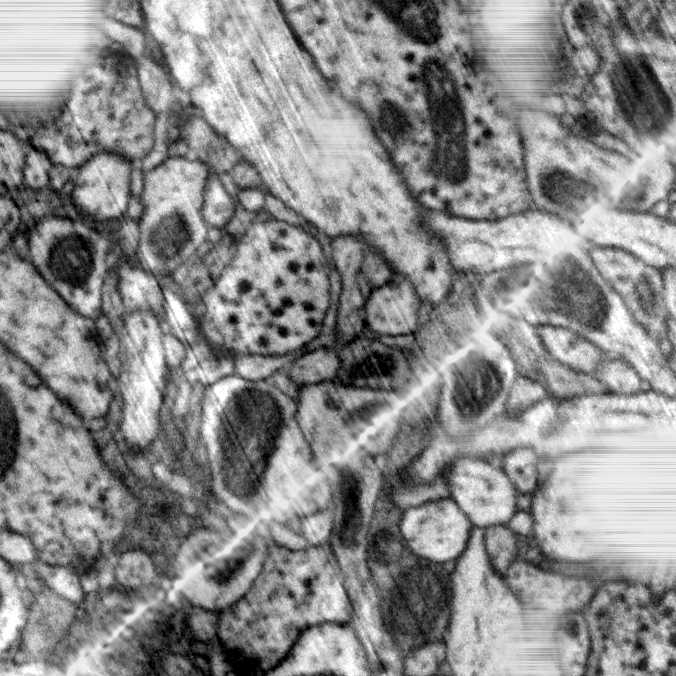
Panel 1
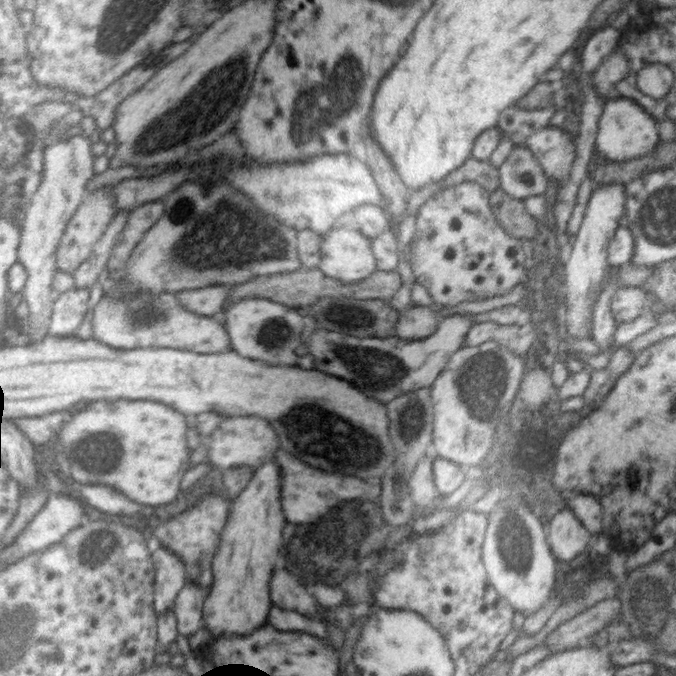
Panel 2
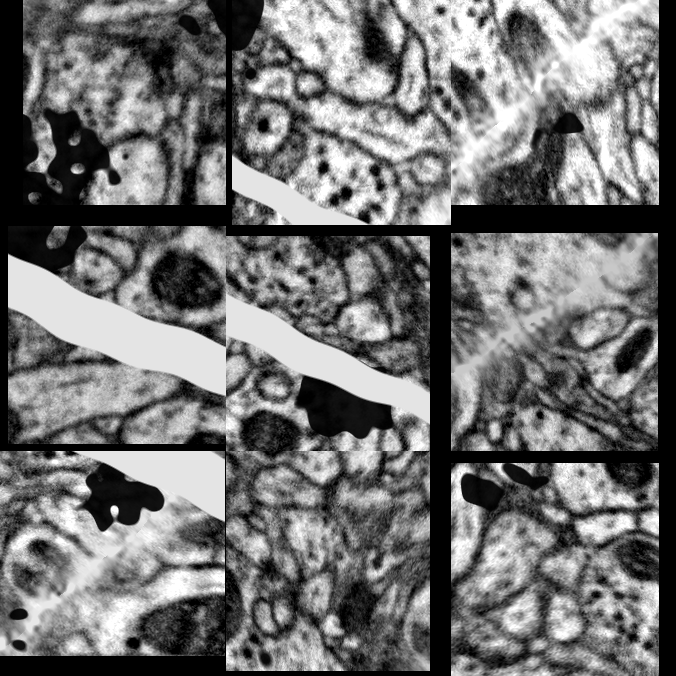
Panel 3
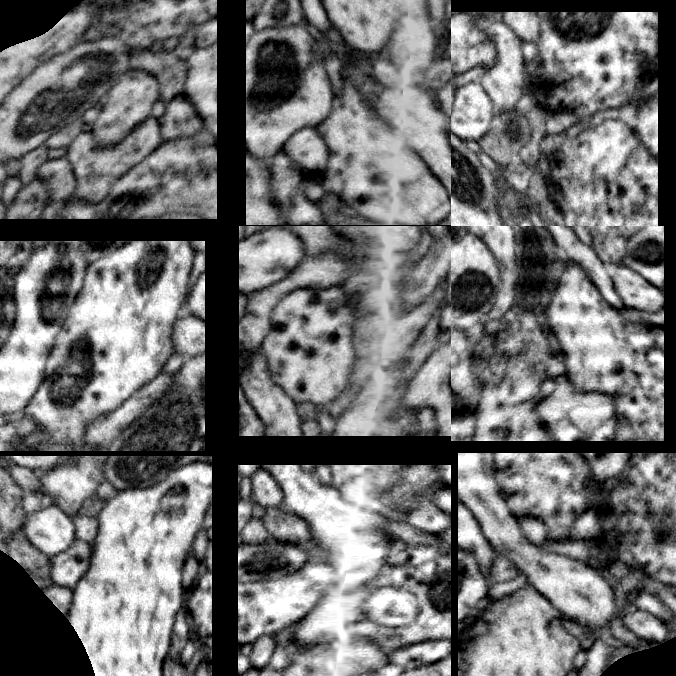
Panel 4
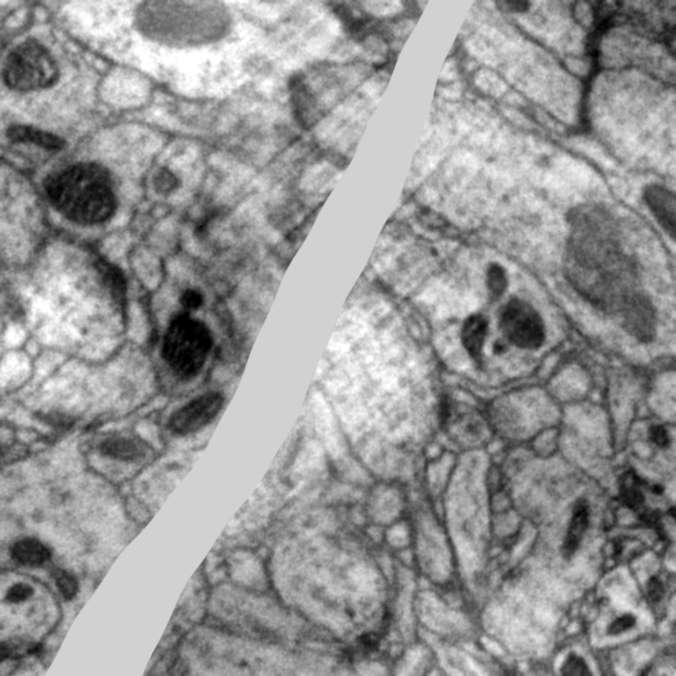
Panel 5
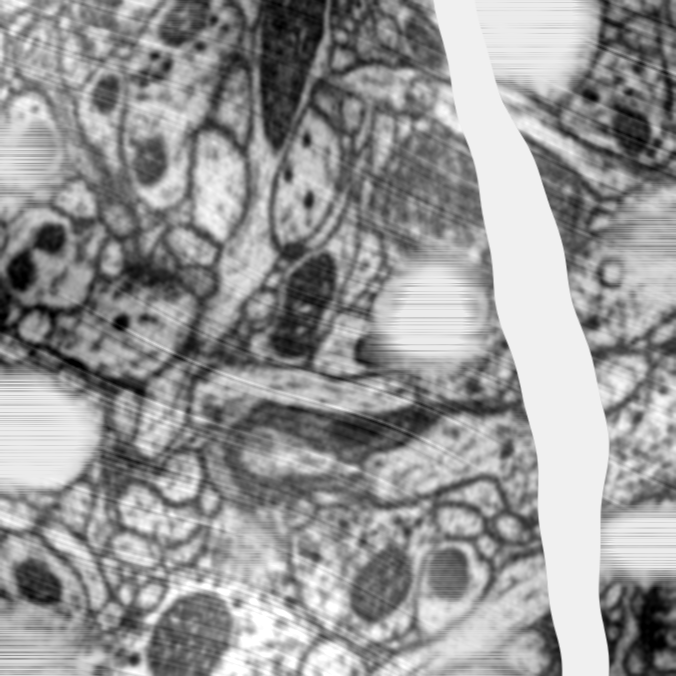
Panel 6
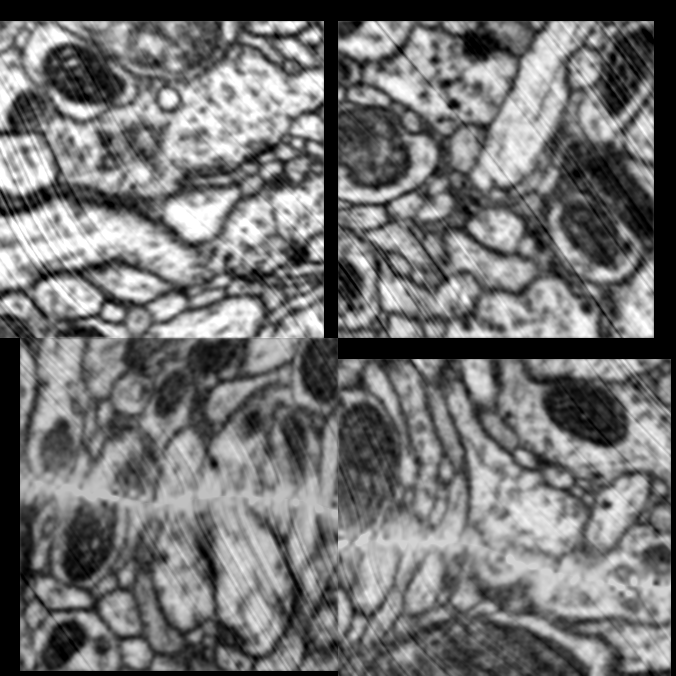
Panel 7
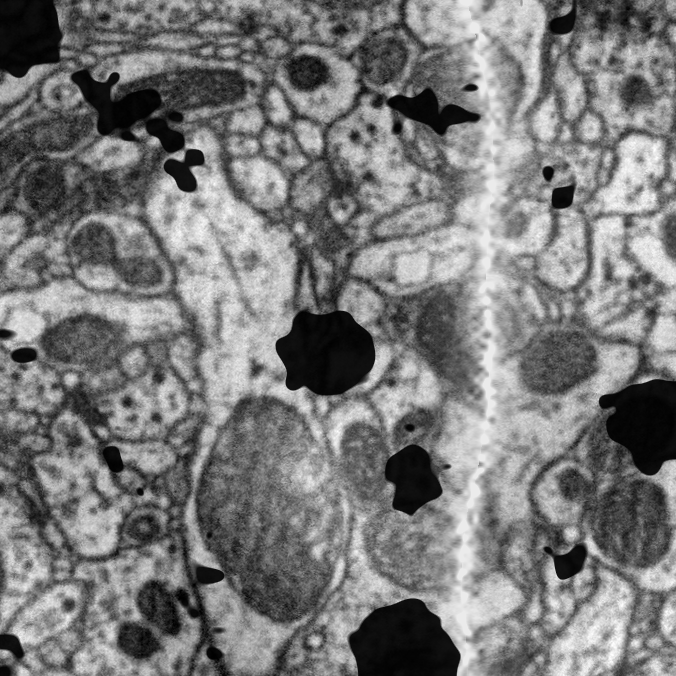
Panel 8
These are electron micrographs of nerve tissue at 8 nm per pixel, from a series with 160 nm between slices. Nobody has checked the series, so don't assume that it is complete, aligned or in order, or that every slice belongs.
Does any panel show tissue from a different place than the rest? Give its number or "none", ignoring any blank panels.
5

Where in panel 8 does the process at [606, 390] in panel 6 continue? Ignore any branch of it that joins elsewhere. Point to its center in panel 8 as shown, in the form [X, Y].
[497, 596]

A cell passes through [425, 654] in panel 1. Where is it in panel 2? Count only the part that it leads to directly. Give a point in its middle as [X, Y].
[286, 593]

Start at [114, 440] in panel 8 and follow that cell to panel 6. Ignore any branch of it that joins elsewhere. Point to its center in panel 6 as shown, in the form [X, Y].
[383, 140]

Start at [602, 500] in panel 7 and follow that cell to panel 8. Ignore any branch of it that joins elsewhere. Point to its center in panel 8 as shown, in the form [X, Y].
[45, 616]

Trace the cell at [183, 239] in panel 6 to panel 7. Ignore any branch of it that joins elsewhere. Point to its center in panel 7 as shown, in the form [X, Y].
[236, 663]

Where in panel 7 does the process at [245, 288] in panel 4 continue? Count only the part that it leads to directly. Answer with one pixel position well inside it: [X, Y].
[255, 599]

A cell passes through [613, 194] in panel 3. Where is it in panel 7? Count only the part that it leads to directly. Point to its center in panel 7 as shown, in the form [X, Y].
[117, 609]

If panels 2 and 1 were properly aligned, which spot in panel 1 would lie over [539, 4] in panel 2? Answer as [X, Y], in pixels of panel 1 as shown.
[208, 42]

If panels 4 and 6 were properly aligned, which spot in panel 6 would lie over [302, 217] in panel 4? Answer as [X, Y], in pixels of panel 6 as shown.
[183, 255]

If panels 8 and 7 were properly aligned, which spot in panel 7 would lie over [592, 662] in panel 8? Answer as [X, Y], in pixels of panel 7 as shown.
[258, 320]

